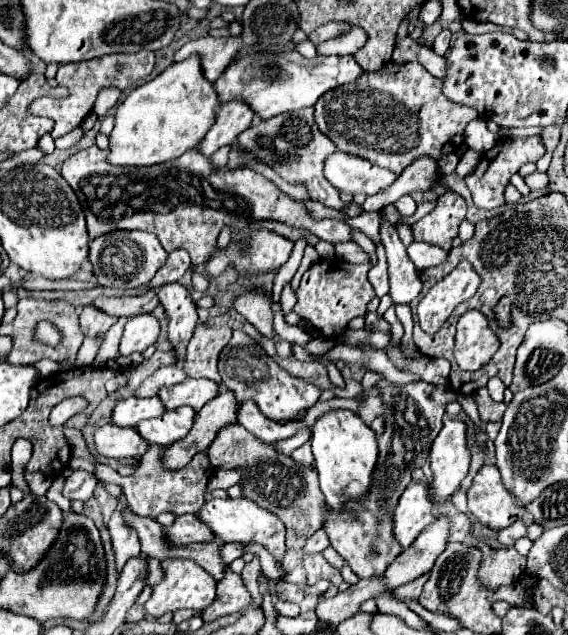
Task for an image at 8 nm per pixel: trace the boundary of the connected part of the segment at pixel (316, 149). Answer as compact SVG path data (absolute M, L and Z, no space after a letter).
M303 108L291 114L279 114L275 118L263 120L257 126L249 126L243 130L237 138L237 142L259 156L263 162L271 164L271 168L289 184L303 184L309 192L309 196L329 208L341 210L345 204L339 198L337 188L333 188L325 176L323 176L323 162L329 154L333 154L337 148L335 144L319 132L313 120L313 108Z

